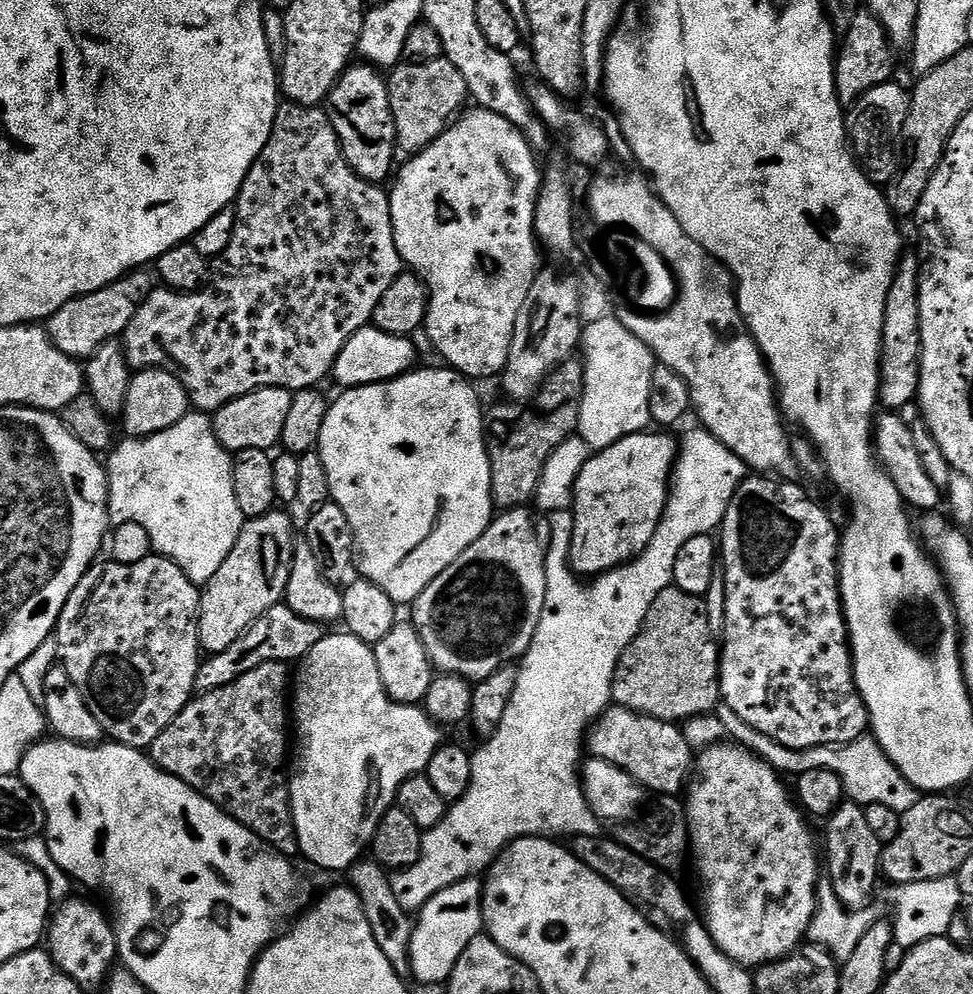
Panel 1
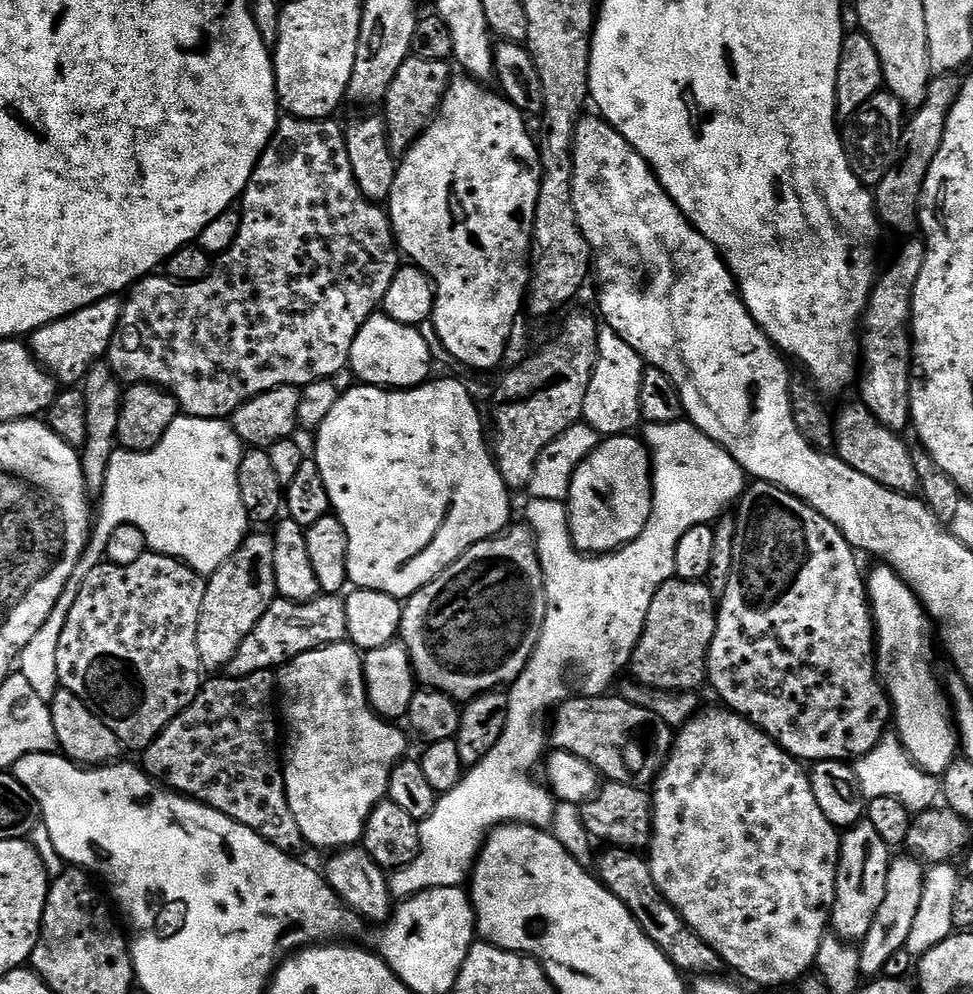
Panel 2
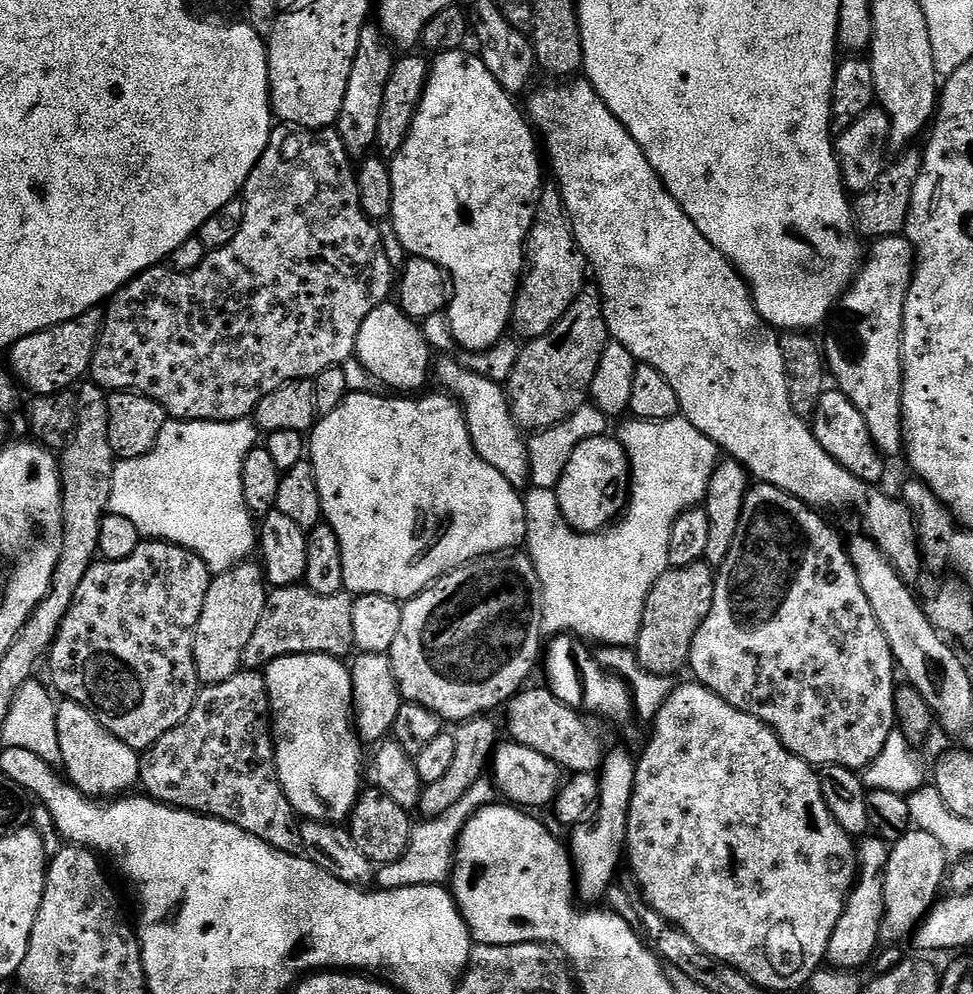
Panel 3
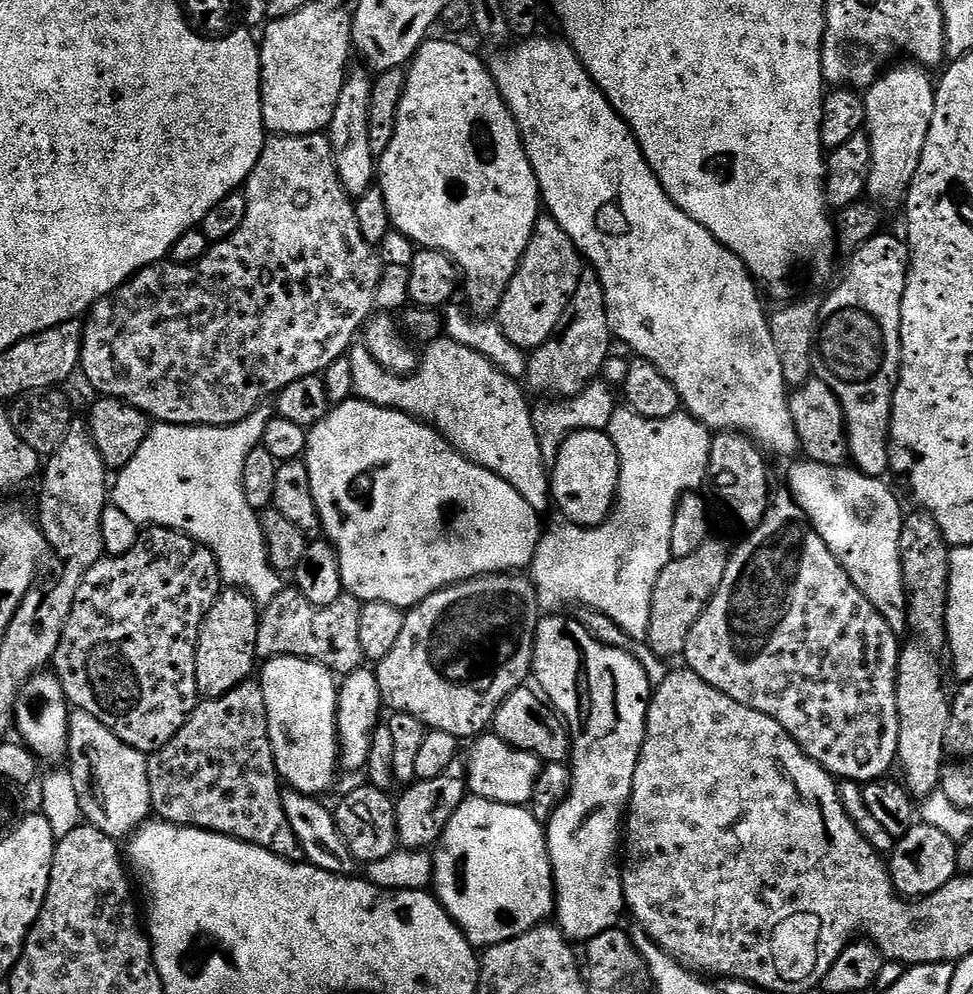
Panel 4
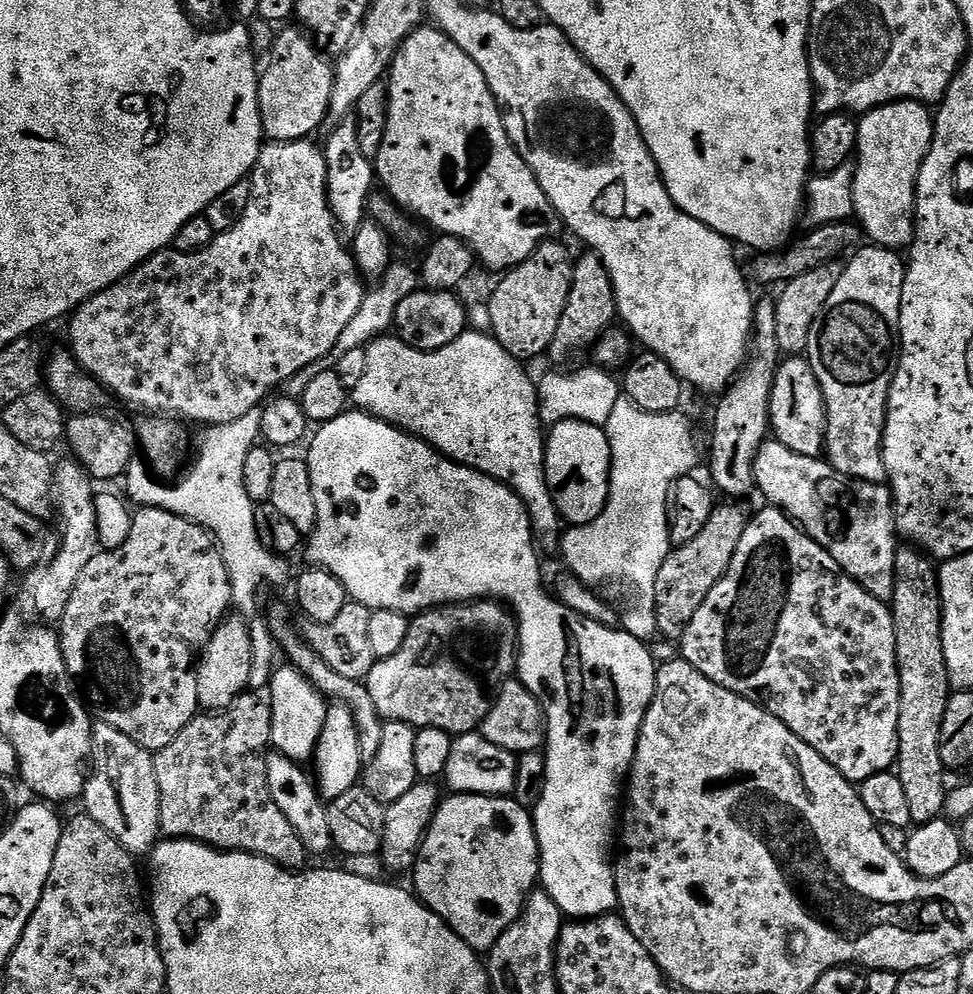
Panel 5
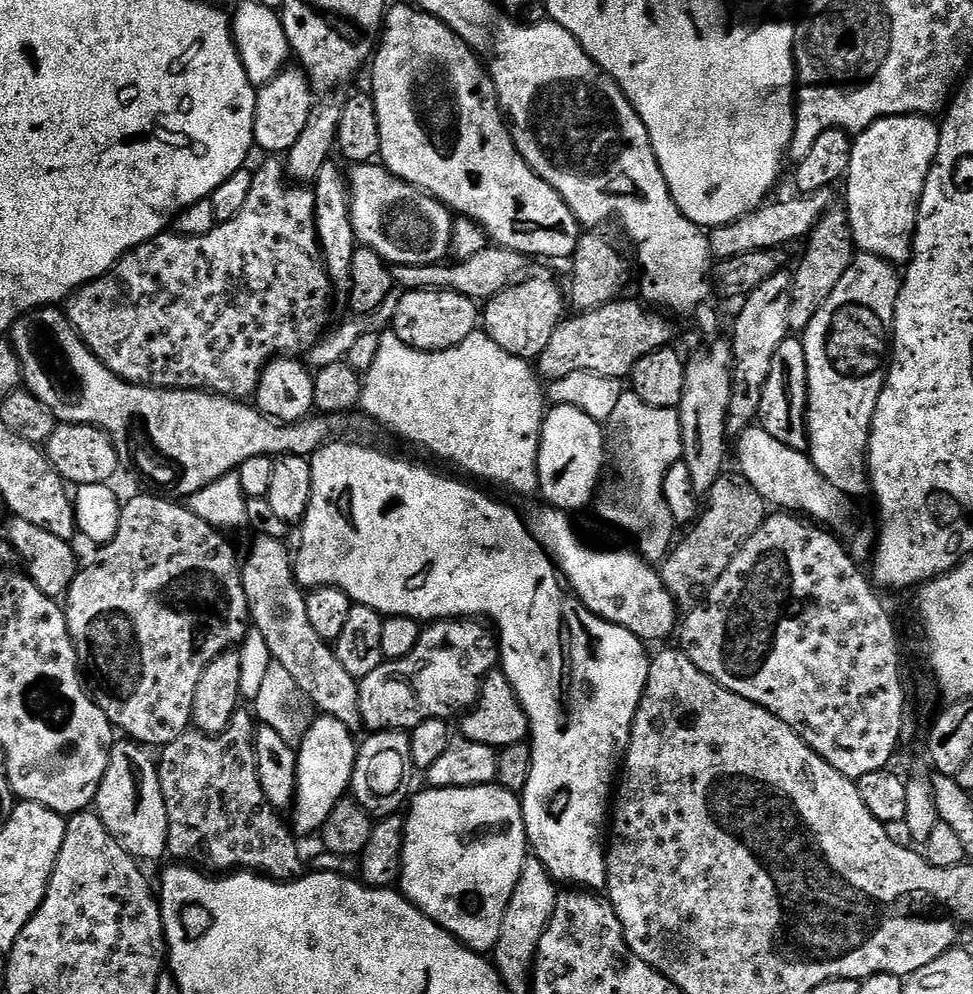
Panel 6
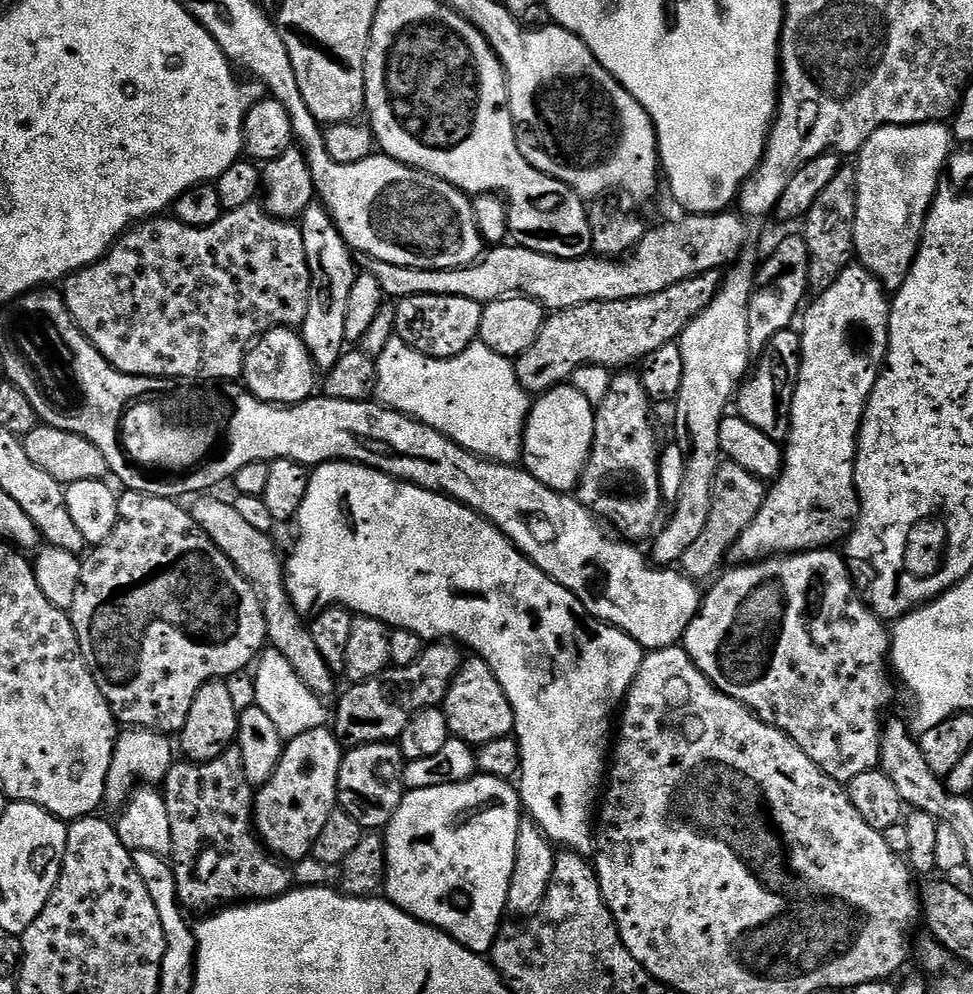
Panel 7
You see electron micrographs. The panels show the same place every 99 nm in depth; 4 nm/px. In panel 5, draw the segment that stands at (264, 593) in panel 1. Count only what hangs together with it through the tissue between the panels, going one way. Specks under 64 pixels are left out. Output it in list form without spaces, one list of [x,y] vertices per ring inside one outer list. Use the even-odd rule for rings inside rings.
[[[225,618],[212,631],[210,642],[204,647],[203,653],[196,665],[196,702],[205,713],[225,712],[236,699],[243,696],[250,682],[250,630],[248,625],[239,618]]]

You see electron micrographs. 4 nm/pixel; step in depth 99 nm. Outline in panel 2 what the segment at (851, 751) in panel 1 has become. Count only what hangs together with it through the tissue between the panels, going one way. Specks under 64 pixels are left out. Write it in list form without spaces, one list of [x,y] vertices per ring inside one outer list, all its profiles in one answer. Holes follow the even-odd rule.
[[[894,732],[885,733],[875,748],[855,761],[854,770],[856,781],[859,782],[859,788],[867,801],[874,798],[895,798],[914,816],[928,811],[941,797],[939,779],[913,762]]]

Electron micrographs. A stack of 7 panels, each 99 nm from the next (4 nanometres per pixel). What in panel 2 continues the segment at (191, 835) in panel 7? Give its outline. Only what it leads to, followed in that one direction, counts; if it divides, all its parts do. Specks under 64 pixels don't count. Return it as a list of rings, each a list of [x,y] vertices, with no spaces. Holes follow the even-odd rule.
[[[269,670],[250,674],[246,678],[216,679],[220,678],[209,679],[212,681],[209,684],[207,681],[201,687],[194,702],[190,702],[190,706],[182,710],[178,718],[174,718],[163,728],[149,748],[143,749],[143,770],[151,780],[163,781],[171,791],[210,806],[234,818],[234,822],[242,822],[242,826],[254,830],[262,838],[266,838],[266,842],[278,846],[283,852],[299,853],[299,848],[305,847],[306,841],[302,830],[298,830],[298,822],[294,822],[278,748],[276,752],[278,712],[274,701],[278,696],[277,673]]]

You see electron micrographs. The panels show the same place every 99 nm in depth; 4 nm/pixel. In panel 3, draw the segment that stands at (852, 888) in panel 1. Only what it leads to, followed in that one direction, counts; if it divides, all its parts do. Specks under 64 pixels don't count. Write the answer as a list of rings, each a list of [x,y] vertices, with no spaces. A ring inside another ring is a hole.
[[[869,834],[858,844],[858,875],[852,891],[848,893],[842,918],[834,926],[826,957],[831,967],[842,972],[856,972],[873,963],[881,947],[880,924],[884,920],[884,875],[888,865],[889,845],[875,834]]]

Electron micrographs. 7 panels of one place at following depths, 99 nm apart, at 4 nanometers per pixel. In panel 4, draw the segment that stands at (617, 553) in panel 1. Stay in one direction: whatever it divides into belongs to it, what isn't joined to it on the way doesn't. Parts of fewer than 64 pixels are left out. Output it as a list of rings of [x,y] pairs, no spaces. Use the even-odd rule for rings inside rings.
[[[582,430],[570,434],[550,468],[550,487],[555,507],[564,511],[569,525],[592,528],[608,517],[620,485],[620,459],[607,431]]]

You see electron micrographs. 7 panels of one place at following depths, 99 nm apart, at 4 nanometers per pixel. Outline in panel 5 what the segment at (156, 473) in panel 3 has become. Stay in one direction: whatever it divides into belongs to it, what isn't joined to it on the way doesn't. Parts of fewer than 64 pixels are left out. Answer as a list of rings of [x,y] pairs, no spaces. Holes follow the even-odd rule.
[[[243,416],[238,418],[238,422],[205,427],[203,432],[204,441],[196,452],[196,461],[193,462],[192,469],[188,473],[185,471],[175,482],[158,482],[143,459],[133,459],[126,473],[126,496],[133,505],[173,512],[202,525],[212,533],[212,539],[216,541],[216,547],[226,562],[232,591],[232,608],[240,611],[237,612],[239,619],[243,620],[250,630],[252,665],[248,688],[260,694],[272,682],[274,665],[277,663],[276,652],[278,656],[278,645],[268,630],[266,604],[260,601],[260,595],[267,584],[287,582],[289,561],[262,546],[256,529],[257,505],[250,498],[250,494],[246,494],[246,482],[242,482],[246,454],[250,454],[258,440],[257,417]]]

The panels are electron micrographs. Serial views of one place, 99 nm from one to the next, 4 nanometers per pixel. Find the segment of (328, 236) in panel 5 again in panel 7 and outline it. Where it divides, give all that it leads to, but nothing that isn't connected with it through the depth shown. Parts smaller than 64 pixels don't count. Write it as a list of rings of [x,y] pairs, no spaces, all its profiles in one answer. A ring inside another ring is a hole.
[[[253,202],[233,212],[225,212],[214,226],[191,228],[175,218],[156,218],[143,221],[124,233],[98,262],[74,272],[62,284],[62,295],[74,322],[82,334],[122,374],[127,376],[158,376],[179,378],[184,382],[236,382],[244,375],[244,358],[249,348],[272,328],[299,329],[306,318],[306,306],[310,302],[310,266],[306,258],[306,242],[302,238],[299,223],[277,220],[269,214],[263,203]],[[144,256],[152,256],[152,264],[144,264]]]

